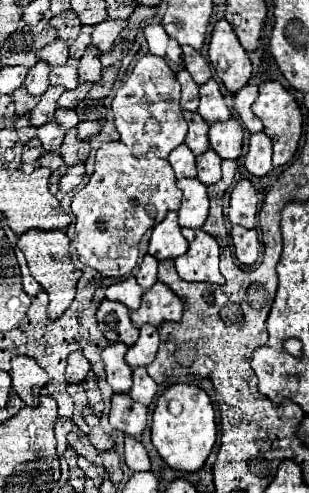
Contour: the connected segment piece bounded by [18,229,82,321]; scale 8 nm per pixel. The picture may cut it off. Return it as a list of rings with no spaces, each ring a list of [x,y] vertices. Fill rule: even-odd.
[[[30,229],[24,235],[20,235],[18,239],[18,247],[24,253],[28,267],[30,267],[30,275],[42,285],[42,289],[48,293],[50,303],[48,303],[48,317],[54,321],[58,319],[72,303],[74,295],[76,295],[76,283],[82,275],[82,271],[78,271],[70,259],[70,239],[64,231],[36,231]]]

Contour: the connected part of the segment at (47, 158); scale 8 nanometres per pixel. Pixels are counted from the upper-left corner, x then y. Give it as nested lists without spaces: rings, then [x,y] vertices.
[[[54,151],[54,153],[44,153],[44,155],[38,159],[38,163],[44,165],[44,167],[48,167],[48,169],[52,169],[52,171],[56,171],[56,169],[60,169],[60,167],[64,165],[64,159],[60,157],[58,151]]]

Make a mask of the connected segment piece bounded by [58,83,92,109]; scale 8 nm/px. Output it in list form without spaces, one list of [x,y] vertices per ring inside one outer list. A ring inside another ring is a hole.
[[[80,83],[76,89],[72,89],[72,91],[64,91],[62,97],[58,99],[58,105],[60,105],[60,107],[68,107],[68,109],[76,109],[78,103],[88,95],[90,89],[92,89],[90,83]]]

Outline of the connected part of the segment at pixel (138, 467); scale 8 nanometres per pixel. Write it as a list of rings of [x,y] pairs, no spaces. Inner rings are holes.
[[[126,437],[126,453],[124,453],[126,465],[132,471],[150,471],[150,459],[142,443],[138,443],[134,437]]]

